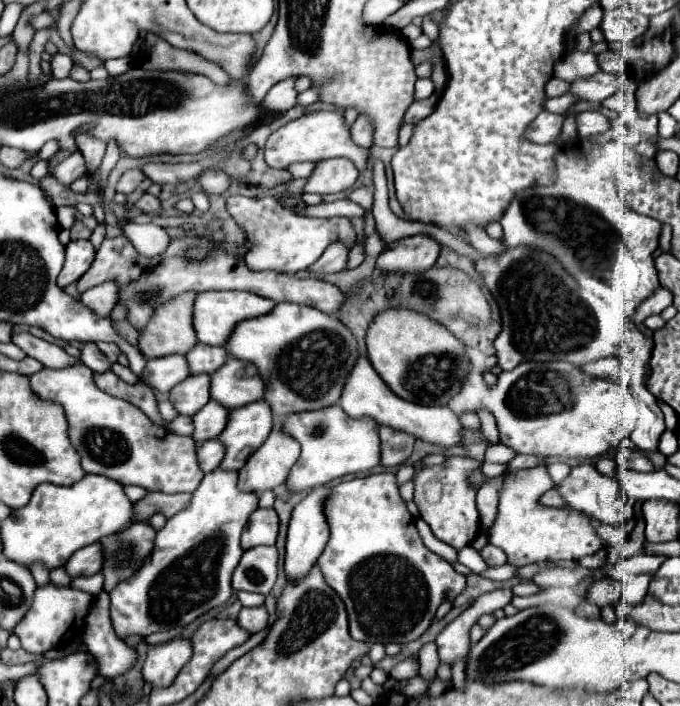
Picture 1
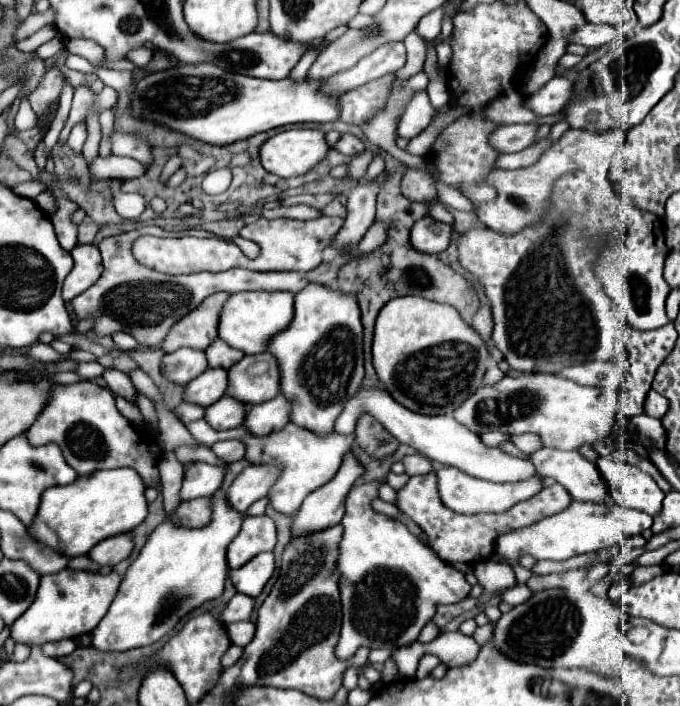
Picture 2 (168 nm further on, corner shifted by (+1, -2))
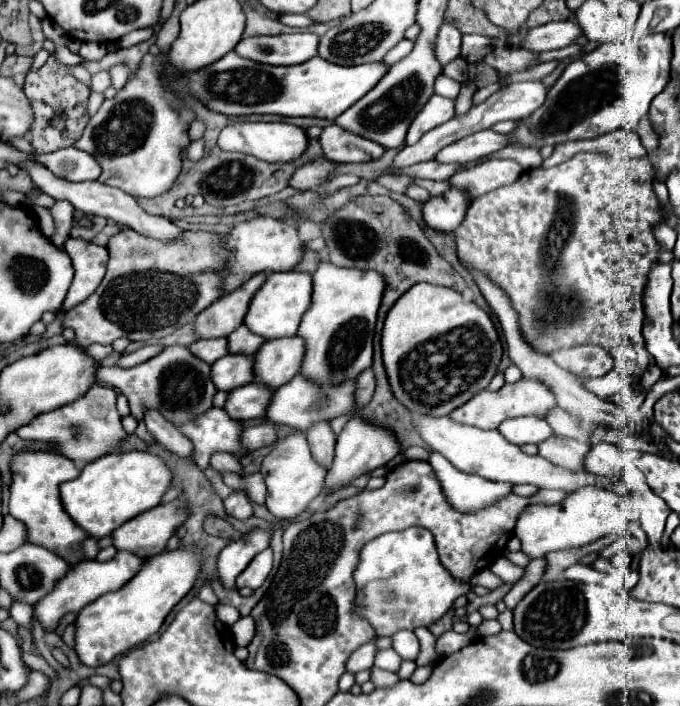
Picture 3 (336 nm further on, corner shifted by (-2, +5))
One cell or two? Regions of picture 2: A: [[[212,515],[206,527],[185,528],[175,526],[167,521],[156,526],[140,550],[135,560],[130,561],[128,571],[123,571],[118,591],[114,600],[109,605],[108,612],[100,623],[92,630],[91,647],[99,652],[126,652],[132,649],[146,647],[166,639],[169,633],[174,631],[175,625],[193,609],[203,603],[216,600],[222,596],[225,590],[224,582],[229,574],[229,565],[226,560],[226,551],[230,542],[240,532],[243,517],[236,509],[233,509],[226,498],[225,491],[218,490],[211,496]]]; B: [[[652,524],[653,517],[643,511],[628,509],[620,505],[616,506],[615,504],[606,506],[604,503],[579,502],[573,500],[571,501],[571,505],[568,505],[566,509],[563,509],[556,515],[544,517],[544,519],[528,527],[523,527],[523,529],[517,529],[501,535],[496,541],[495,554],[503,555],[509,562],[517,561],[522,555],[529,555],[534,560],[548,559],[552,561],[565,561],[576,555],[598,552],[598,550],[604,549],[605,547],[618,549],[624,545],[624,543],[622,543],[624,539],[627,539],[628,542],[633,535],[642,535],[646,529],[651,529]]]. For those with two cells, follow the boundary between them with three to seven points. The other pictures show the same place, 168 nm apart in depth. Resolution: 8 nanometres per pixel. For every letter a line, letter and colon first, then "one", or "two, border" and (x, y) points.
A: one
B: one

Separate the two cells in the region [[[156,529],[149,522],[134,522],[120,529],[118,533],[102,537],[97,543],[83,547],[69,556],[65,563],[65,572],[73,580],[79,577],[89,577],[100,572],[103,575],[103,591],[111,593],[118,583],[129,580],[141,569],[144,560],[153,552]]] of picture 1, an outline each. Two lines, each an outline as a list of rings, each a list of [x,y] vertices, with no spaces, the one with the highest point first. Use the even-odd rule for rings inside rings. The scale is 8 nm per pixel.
[[[134,522],[118,533],[102,537],[103,591],[111,593],[118,583],[129,580],[141,569],[144,560],[153,552],[156,529],[149,522]]]
[[[93,543],[75,551],[65,563],[65,572],[73,580],[79,577],[89,577],[100,572],[103,563],[101,545]]]

